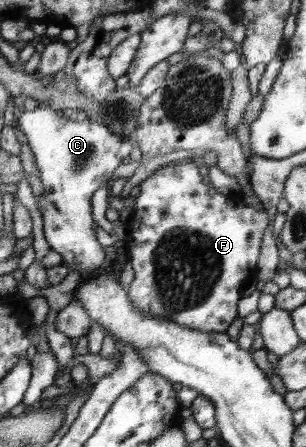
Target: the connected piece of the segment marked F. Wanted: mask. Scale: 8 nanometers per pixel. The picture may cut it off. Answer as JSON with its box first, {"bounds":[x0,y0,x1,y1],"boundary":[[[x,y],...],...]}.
{"bounds":[121,159,270,333],"boundary":[[[191,159],[171,162],[140,183],[135,212],[121,231],[133,269],[128,293],[138,309],[155,317],[172,318],[189,329],[223,333],[237,317],[241,289],[254,281],[270,219],[265,211],[249,207],[241,191],[224,195],[212,185],[203,183],[203,176],[197,171],[198,164],[198,160]]]}

